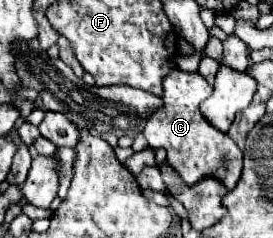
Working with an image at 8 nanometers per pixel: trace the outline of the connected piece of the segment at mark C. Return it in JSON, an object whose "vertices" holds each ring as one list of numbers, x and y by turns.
{"vertices":[[168,73,168,77,164,77,164,109,148,117,144,137,150,147,166,149,168,165,184,179,186,185,196,185,206,177,214,177,226,189,234,189,242,173,242,151,228,135,212,129,198,111,198,105,210,95,212,87,200,77,200,73]]}

